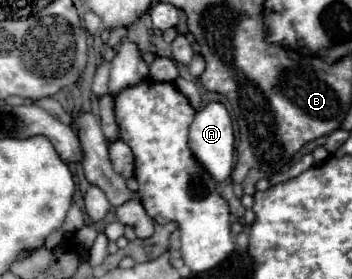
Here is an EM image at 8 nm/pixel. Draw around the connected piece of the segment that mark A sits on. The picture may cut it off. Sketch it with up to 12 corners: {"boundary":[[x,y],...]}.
{"boundary":[[222,102],[190,124],[190,148],[218,184],[232,174],[234,128]]}

